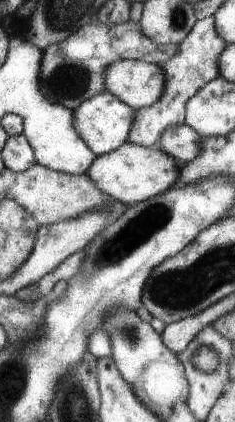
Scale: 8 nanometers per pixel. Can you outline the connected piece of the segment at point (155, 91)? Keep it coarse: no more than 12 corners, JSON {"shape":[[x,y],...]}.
{"shape":[[119,60],[105,89],[134,110],[167,87],[162,66]]}

